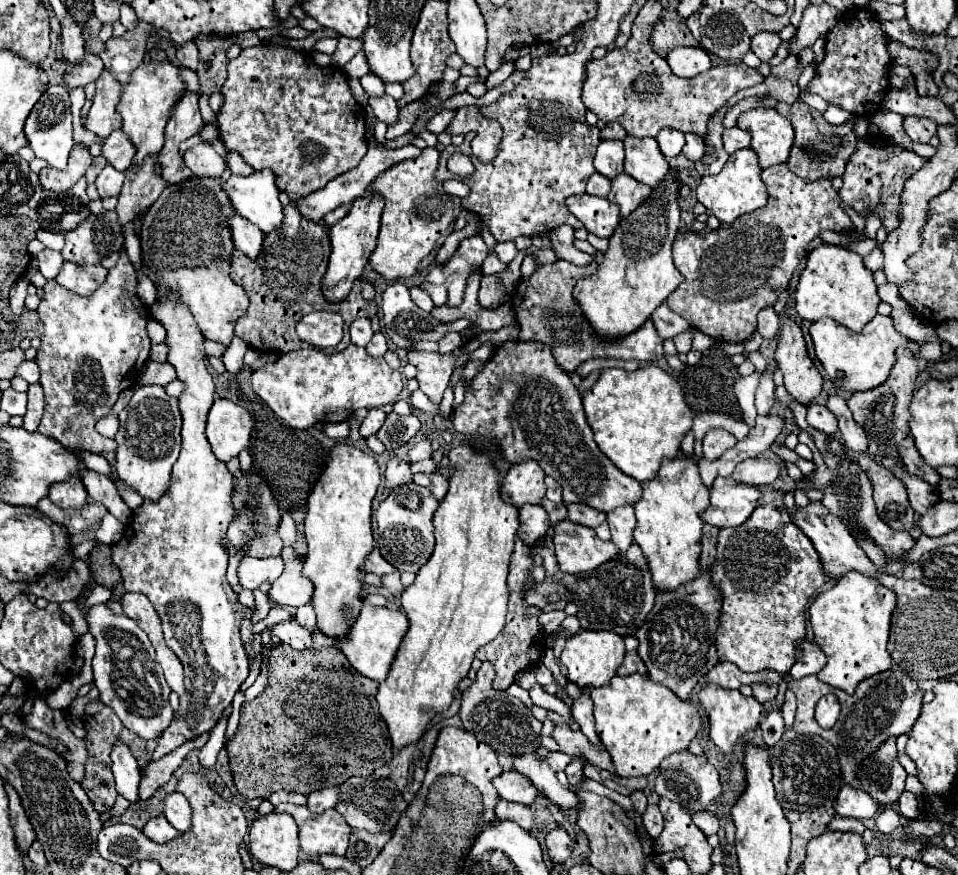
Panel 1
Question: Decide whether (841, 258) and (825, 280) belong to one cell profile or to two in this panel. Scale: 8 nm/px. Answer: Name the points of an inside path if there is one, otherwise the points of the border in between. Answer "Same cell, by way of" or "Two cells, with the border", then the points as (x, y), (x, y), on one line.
Same cell, by way of (832, 268)

